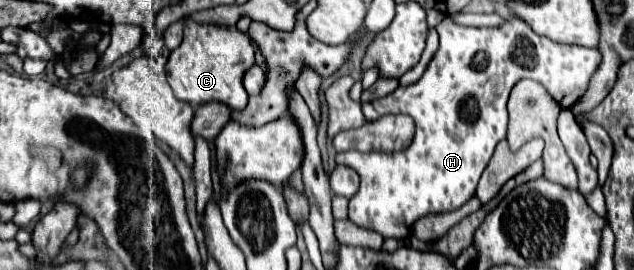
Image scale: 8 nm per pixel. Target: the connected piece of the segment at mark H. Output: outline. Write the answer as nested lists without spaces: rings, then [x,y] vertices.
[[[445,16],[439,26],[439,50],[429,62],[421,80],[411,86],[397,88],[393,94],[363,104],[363,116],[367,122],[381,118],[383,114],[409,114],[417,124],[415,138],[407,150],[401,154],[383,154],[383,152],[339,152],[335,156],[337,164],[353,168],[361,176],[359,192],[349,200],[349,220],[361,228],[379,232],[383,238],[407,240],[411,236],[413,224],[425,214],[453,212],[461,208],[469,198],[475,196],[477,182],[487,168],[487,162],[497,146],[507,134],[507,98],[515,82],[531,78],[541,82],[547,92],[563,108],[569,108],[583,90],[595,66],[599,66],[599,52],[585,46],[559,46],[549,38],[535,34],[519,18],[509,18],[499,28],[473,28],[459,26],[449,16]]]

